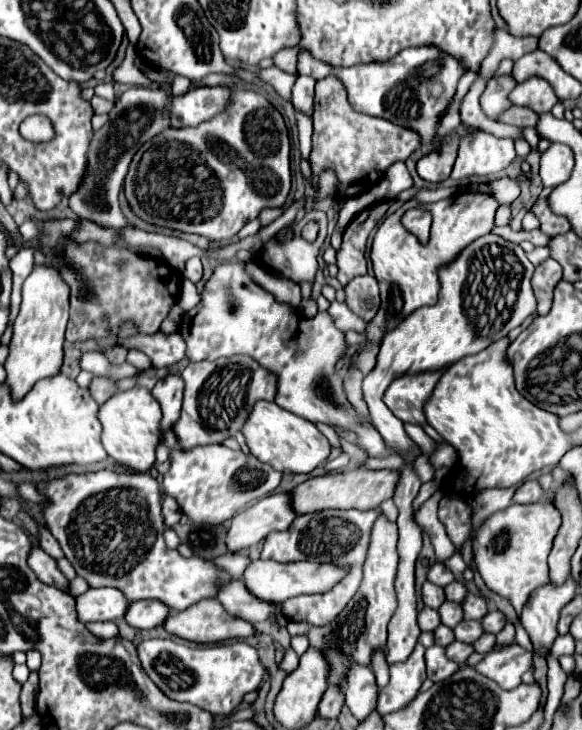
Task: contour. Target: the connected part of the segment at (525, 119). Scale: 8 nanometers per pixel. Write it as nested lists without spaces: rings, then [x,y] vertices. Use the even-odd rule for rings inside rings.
[[[512,106],[512,110],[508,114],[504,114],[504,118],[500,120],[504,124],[514,124],[514,126],[532,126],[532,122],[536,122],[536,112],[530,108],[522,108],[522,106]]]

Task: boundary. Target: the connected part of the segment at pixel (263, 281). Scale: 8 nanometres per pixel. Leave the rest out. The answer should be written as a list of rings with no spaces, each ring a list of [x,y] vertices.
[[[247,262],[246,271],[250,274],[252,280],[260,280],[260,286],[268,292],[272,292],[276,296],[276,300],[300,306],[300,286],[292,280],[274,276],[270,270],[266,270],[263,266],[258,266],[257,263]]]

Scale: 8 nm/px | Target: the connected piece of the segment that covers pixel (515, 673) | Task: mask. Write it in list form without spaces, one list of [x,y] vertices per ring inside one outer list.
[[[512,644],[486,654],[486,658],[474,668],[504,686],[506,690],[512,690],[522,682],[522,674],[532,668],[532,652],[524,650],[518,644]]]

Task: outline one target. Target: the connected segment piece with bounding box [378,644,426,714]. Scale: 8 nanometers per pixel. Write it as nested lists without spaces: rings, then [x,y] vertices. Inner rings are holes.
[[[416,644],[406,662],[390,664],[390,682],[378,694],[380,714],[390,714],[404,708],[418,694],[422,682],[426,680],[424,652],[426,648]]]

